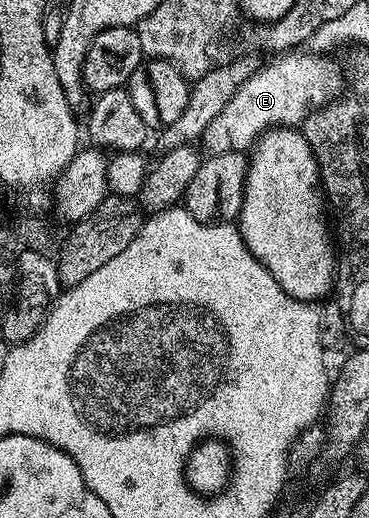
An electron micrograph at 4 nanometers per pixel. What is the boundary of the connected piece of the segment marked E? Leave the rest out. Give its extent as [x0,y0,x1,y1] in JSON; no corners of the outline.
[202,48,346,154]

